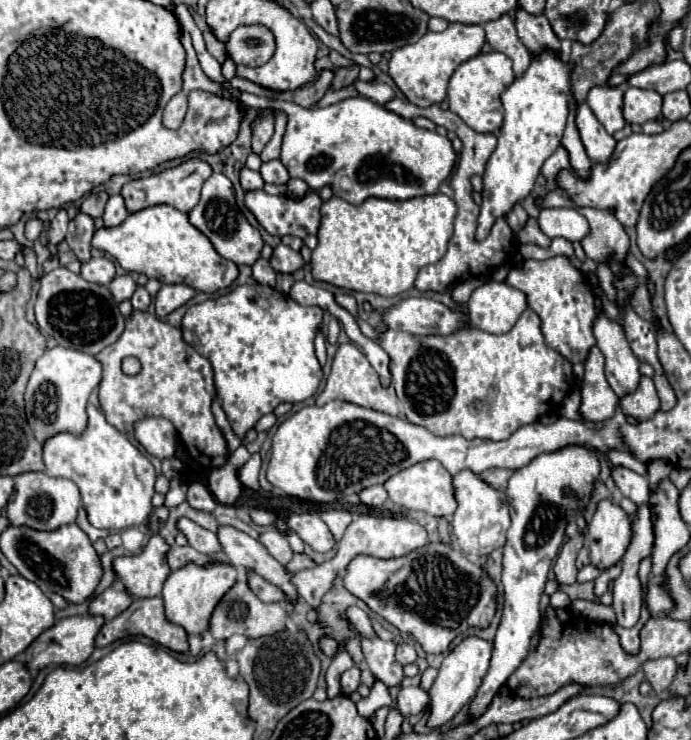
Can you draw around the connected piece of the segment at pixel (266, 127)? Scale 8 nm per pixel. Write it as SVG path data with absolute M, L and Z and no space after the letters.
M266 113L266 117L262 117L262 119L258 119L256 123L254 123L254 137L252 137L252 151L256 153L256 155L260 155L262 153L262 149L266 147L266 143L270 141L270 137L272 137L272 133L274 133L274 123L272 123L272 115L270 113Z

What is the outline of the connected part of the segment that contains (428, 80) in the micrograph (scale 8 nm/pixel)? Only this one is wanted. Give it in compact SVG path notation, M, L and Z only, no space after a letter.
M450 23L448 29L442 33L428 31L420 41L396 49L390 59L388 75L394 79L394 83L398 85L398 89L406 95L410 103L418 107L430 107L434 103L442 103L454 69L466 59L478 55L484 41L486 39L484 39L482 25Z

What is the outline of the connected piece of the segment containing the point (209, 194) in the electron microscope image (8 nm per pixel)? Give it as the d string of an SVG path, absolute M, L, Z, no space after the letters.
M214 173L202 187L202 197L200 203L190 211L190 223L200 229L214 245L214 249L228 261L234 261L236 265L254 265L260 259L260 251L264 247L264 241L258 233L258 229L254 229L246 217L242 215L242 211L238 209L236 201L234 201L234 187L230 183L230 179L222 173Z

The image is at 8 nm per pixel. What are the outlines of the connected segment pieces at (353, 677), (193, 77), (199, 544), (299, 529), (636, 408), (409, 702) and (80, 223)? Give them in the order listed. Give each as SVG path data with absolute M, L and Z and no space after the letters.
M352 667L352 669L344 671L342 677L340 677L340 685L342 685L342 693L344 695L354 693L358 689L358 685L360 685L360 671L358 671L358 667Z
M182 33L182 45L188 53L188 69L184 71L184 91L192 91L192 89L202 89L202 91L208 91L208 93L216 93L220 95L224 91L224 87L212 79L206 77L206 73L200 69L200 63L198 63L198 57L196 57L196 51L192 47L192 39L190 39L190 33Z
M180 519L178 521L178 527L180 531L188 537L188 543L200 551L200 553L206 553L206 555L214 555L214 553L222 553L222 545L216 537L216 533L208 531L208 529L202 529L198 527L196 523L188 521L188 519Z
M292 513L288 517L288 527L318 553L326 553L336 545L334 535L318 513Z
M642 377L636 393L628 395L628 397L622 397L620 405L622 405L622 411L626 415L636 417L638 421L646 421L646 419L654 417L656 411L660 409L660 397L656 393L656 387L654 387L652 379Z
M400 687L398 697L396 697L398 709L404 717L422 713L428 707L428 701L430 697L422 687Z
M78 213L68 225L66 243L70 245L70 249L74 251L74 255L78 257L80 263L90 261L90 239L92 239L92 235L94 235L92 217L88 217L84 213Z

